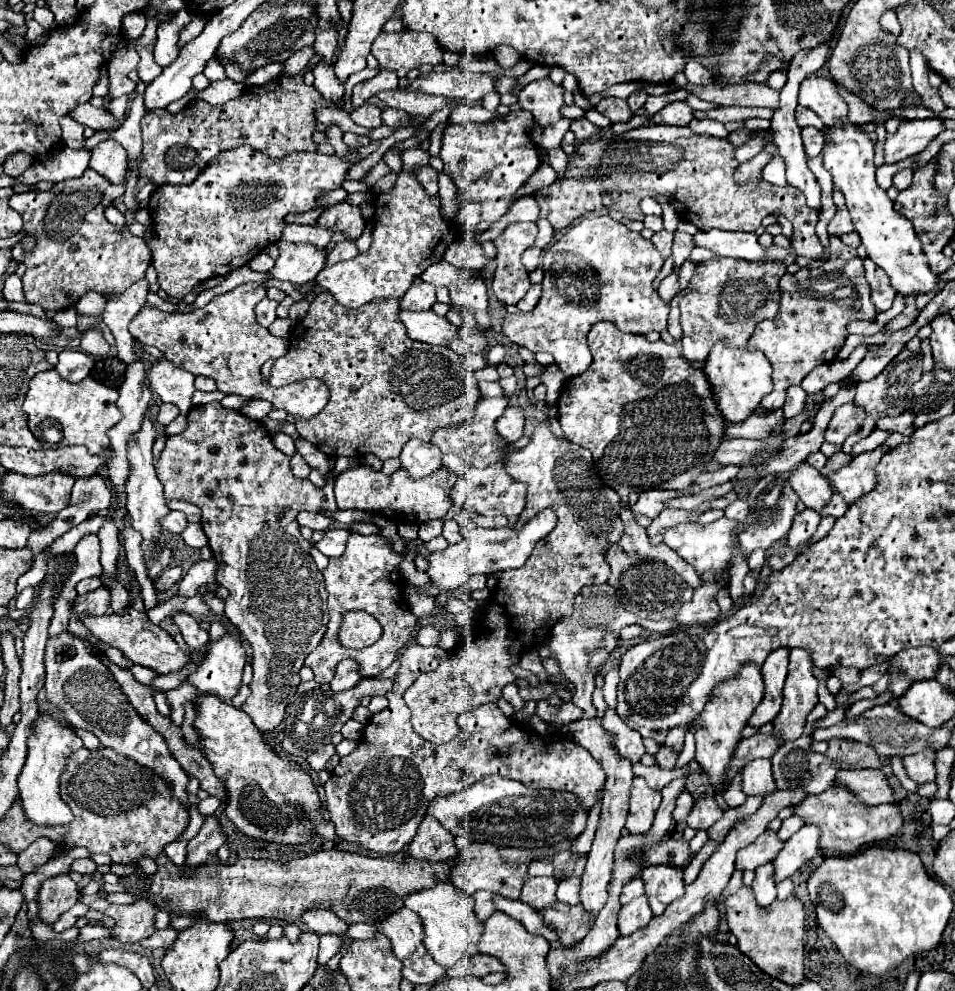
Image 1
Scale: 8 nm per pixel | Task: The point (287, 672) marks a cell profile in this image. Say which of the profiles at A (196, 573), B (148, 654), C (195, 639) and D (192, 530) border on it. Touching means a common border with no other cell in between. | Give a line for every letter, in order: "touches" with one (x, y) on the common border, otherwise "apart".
A: touches (216, 569)
B: apart
C: apart
D: touches (204, 532)

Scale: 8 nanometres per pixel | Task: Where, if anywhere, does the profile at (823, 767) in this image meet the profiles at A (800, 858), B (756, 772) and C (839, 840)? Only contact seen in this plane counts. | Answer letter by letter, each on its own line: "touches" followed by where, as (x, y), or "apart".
A: apart
B: touches (773, 774)
C: touches (821, 792)

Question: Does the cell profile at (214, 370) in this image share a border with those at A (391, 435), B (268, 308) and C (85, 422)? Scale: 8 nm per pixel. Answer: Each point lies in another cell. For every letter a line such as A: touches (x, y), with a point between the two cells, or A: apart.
A: touches (300, 380)
B: touches (256, 317)
C: apart

